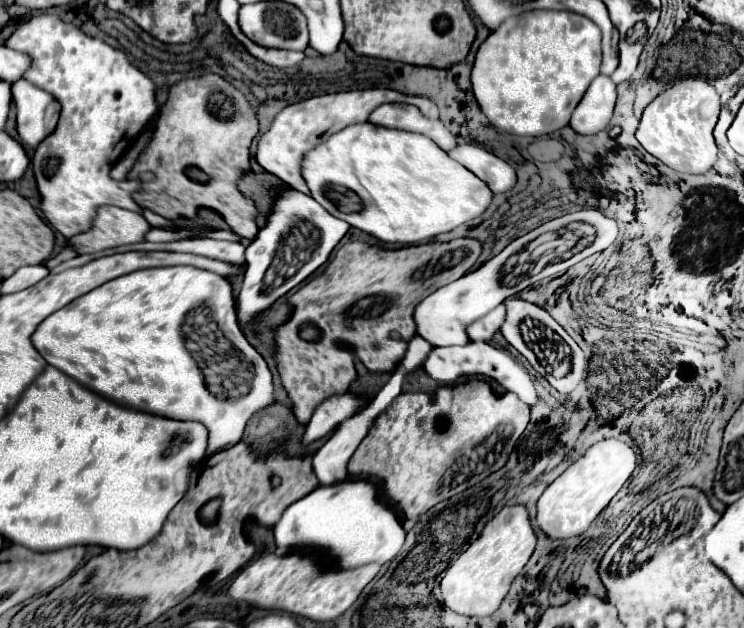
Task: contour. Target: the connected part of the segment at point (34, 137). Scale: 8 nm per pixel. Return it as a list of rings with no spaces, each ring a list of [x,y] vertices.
[[[25,79],[13,83],[11,91],[17,105],[17,133],[25,145],[35,149],[47,135],[53,133],[61,105],[51,93]]]

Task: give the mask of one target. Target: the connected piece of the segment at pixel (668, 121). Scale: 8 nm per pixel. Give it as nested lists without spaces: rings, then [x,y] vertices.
[[[685,79],[657,95],[643,111],[637,141],[667,167],[679,173],[705,173],[717,159],[713,127],[721,111],[719,93],[705,79]]]

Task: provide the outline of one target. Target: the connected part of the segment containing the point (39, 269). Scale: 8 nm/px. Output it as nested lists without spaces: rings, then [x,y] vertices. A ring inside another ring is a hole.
[[[35,265],[35,267],[23,267],[19,271],[15,271],[9,279],[3,281],[3,287],[1,287],[1,293],[7,295],[7,293],[17,293],[21,289],[27,289],[35,283],[39,283],[41,279],[45,279],[49,275],[49,269],[45,265]]]

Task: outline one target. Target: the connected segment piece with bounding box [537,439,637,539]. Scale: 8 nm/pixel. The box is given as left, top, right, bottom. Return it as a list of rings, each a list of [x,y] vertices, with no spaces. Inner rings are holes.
[[[603,439],[591,445],[563,475],[559,475],[537,501],[537,523],[547,537],[569,539],[587,531],[595,517],[617,495],[623,483],[637,467],[637,455],[631,445],[619,439]]]

